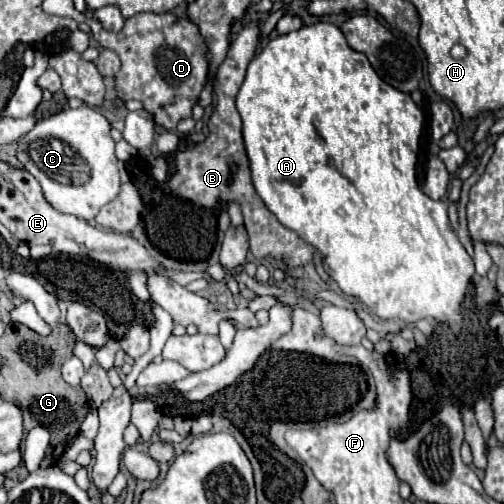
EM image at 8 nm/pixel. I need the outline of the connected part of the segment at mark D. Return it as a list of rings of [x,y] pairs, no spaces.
[[[172,12],[136,14],[126,20],[120,32],[104,30],[96,20],[88,20],[88,24],[100,46],[114,50],[122,60],[122,70],[114,76],[120,98],[140,100],[152,112],[156,124],[166,130],[176,130],[182,118],[192,116],[192,106],[202,92],[208,72],[206,46],[196,24]]]

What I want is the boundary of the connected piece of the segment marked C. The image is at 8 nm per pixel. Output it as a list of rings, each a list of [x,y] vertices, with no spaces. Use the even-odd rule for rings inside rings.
[[[90,106],[76,110],[66,108],[40,120],[26,136],[20,138],[18,160],[42,184],[44,198],[64,214],[94,220],[102,206],[112,202],[120,192],[120,176],[114,156],[114,140],[108,120]]]

